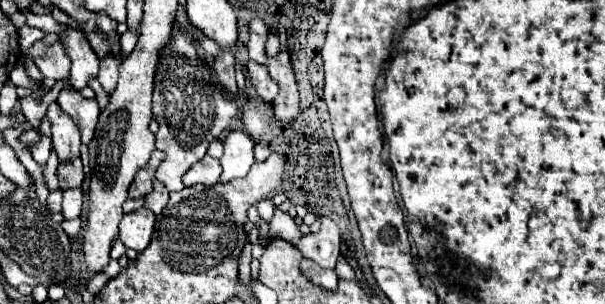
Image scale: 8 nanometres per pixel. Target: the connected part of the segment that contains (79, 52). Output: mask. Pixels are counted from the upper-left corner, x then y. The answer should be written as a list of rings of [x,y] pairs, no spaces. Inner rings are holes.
[[[69,27],[67,31],[63,31],[59,35],[59,39],[63,39],[65,49],[73,61],[71,67],[71,77],[69,83],[73,89],[81,91],[89,85],[89,81],[93,77],[97,77],[99,73],[99,57],[95,57],[95,51],[91,49],[87,37],[83,37],[83,31]]]

